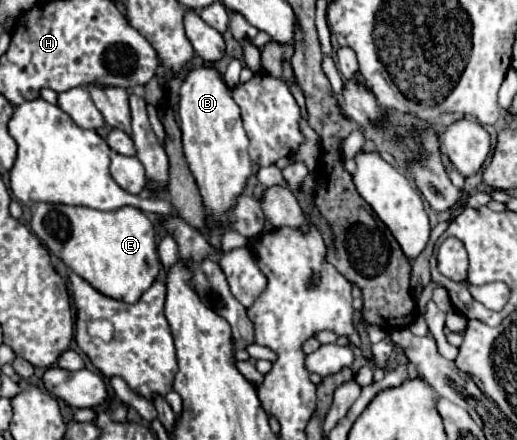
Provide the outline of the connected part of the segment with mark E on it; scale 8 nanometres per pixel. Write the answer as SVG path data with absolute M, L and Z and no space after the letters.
M39 203L33 211L31 227L51 253L55 253L91 287L111 299L137 303L161 271L155 229L145 213L135 207L97 211L89 207Z

